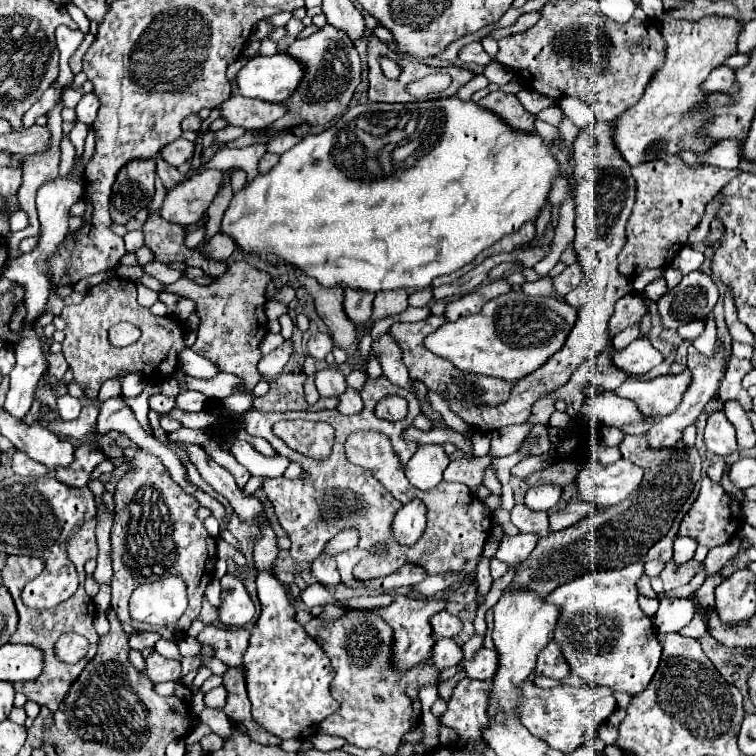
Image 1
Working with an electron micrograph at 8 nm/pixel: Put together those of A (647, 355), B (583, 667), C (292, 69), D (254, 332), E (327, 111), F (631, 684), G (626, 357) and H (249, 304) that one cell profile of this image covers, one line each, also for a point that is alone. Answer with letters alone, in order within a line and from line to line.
A G
B F
C
D H
E

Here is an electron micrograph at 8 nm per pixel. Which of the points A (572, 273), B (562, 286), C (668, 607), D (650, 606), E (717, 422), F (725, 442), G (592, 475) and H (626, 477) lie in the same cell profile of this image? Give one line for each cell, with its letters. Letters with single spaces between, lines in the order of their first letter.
A B
C
D
E F
G H

